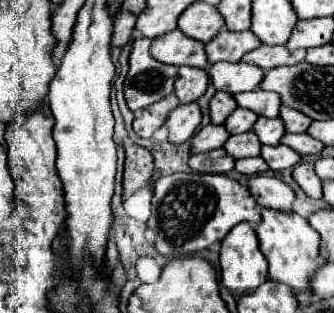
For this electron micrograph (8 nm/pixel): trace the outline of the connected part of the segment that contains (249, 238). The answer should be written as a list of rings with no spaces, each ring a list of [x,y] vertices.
[[[249,223],[235,225],[221,241],[221,285],[231,293],[253,291],[267,279],[267,259],[259,251],[257,235]]]

